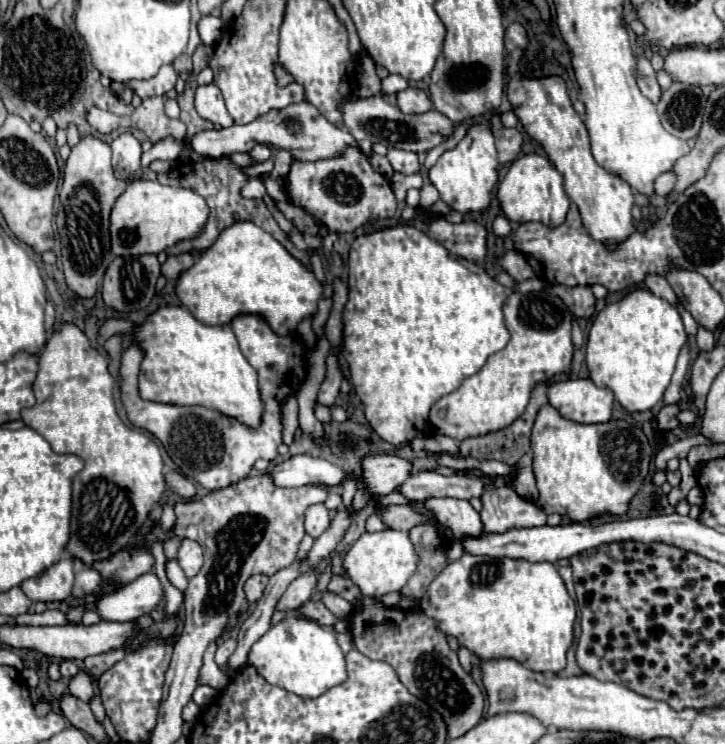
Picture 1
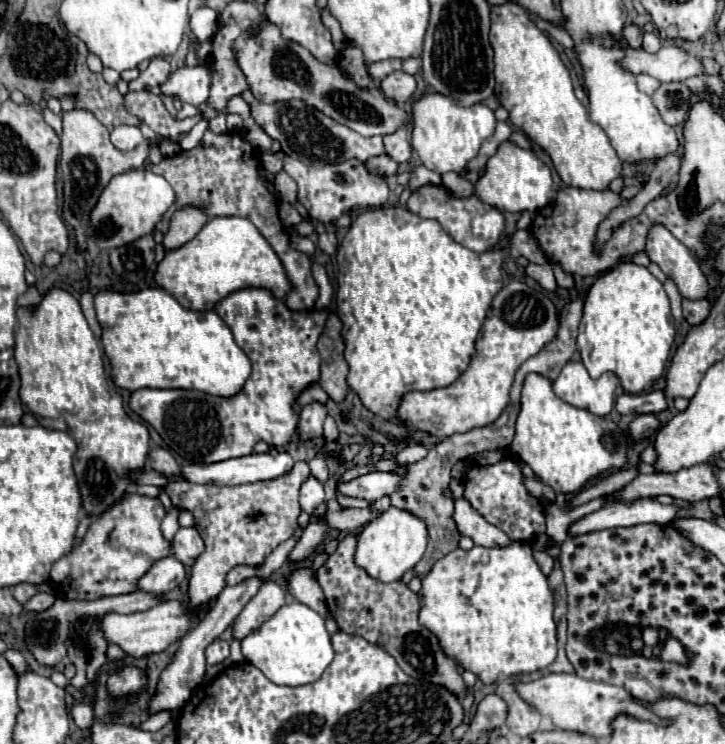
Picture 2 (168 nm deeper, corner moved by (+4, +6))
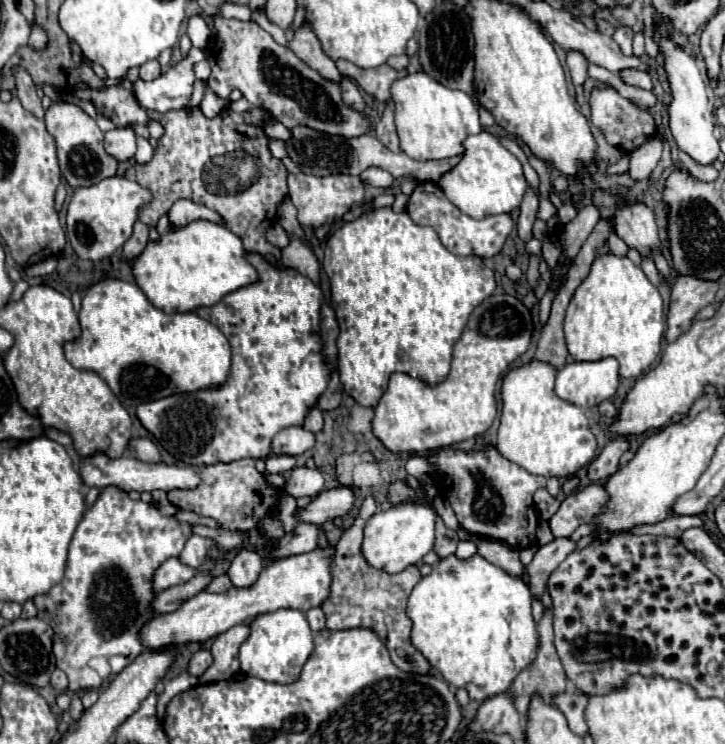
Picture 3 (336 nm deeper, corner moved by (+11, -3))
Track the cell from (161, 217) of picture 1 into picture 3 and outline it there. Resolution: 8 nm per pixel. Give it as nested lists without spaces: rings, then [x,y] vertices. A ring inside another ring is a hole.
[[[107,177],[93,187],[79,187],[73,191],[67,207],[67,241],[81,259],[99,261],[115,253],[133,231],[137,209],[151,201],[151,193],[127,177]]]

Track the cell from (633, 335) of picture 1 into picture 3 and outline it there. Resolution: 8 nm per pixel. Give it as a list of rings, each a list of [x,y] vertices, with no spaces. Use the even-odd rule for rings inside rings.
[[[613,253],[597,255],[589,269],[589,275],[577,287],[567,307],[565,341],[567,341],[569,355],[575,361],[599,361],[605,357],[615,357],[619,361],[619,375],[627,379],[637,379],[651,367],[651,363],[661,351],[663,329],[665,329],[663,317],[665,317],[663,299],[657,287],[645,277],[641,267],[637,267],[629,257],[617,257]]]

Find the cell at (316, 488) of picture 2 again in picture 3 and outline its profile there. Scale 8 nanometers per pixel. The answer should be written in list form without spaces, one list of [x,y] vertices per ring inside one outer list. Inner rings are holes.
[[[293,467],[285,483],[285,491],[289,491],[295,499],[305,495],[315,497],[319,491],[323,491],[323,475],[317,469]]]

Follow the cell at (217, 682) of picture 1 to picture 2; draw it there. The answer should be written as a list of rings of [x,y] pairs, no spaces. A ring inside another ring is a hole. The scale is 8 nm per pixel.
[[[250,578],[244,580],[236,586],[226,586],[220,596],[216,598],[216,602],[212,604],[212,608],[208,610],[208,614],[194,626],[194,630],[190,634],[186,634],[180,642],[178,652],[174,654],[174,660],[168,664],[168,668],[162,672],[156,694],[150,700],[150,712],[160,712],[160,710],[172,710],[172,708],[182,708],[184,702],[188,702],[188,698],[192,696],[192,692],[196,690],[196,686],[202,684],[202,678],[206,674],[206,656],[204,650],[206,646],[216,640],[242,612],[242,608],[248,604],[248,600],[258,592],[258,588],[262,586],[260,578]]]

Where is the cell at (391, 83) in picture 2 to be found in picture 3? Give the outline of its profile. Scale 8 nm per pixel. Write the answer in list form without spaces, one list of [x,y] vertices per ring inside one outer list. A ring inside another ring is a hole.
[[[337,61],[337,69],[353,79],[365,93],[369,93],[371,97],[375,97],[377,101],[385,103],[391,99],[391,83],[397,79],[397,77],[403,77],[405,71],[395,71],[391,69],[389,65],[381,65],[381,67],[375,67],[375,69],[361,69],[349,61]]]

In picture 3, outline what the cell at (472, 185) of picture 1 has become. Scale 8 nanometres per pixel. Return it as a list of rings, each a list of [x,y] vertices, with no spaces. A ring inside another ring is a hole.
[[[423,71],[407,73],[395,79],[391,85],[391,99],[395,103],[395,127],[399,133],[401,149],[417,161],[445,159],[463,153],[463,139],[473,133],[481,133],[479,105],[465,91],[453,91],[443,83],[437,83],[431,75]]]

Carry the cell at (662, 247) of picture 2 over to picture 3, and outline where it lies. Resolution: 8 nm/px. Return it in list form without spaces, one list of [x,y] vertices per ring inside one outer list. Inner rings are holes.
[[[625,203],[615,209],[615,233],[629,245],[635,247],[641,255],[649,255],[653,249],[659,249],[657,225],[653,211],[641,203]]]

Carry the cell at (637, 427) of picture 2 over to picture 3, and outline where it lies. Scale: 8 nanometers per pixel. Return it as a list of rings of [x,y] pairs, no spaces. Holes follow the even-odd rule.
[[[615,437],[611,439],[603,451],[593,459],[593,463],[589,463],[587,467],[587,477],[593,483],[603,483],[607,477],[611,477],[617,467],[619,467],[619,457],[627,451],[629,443],[623,437]]]

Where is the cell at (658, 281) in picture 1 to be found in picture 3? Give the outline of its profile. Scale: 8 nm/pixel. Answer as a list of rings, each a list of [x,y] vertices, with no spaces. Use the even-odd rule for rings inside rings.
[[[611,229],[611,233],[609,233],[609,237],[607,237],[607,245],[609,245],[609,249],[611,249],[615,255],[625,255],[625,253],[627,253],[627,245],[613,233],[613,229]]]

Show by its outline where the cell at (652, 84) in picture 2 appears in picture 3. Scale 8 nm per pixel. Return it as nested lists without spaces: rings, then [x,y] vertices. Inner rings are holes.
[[[621,71],[619,77],[627,83],[627,85],[635,85],[635,87],[643,87],[643,89],[651,89],[651,77],[643,71]]]

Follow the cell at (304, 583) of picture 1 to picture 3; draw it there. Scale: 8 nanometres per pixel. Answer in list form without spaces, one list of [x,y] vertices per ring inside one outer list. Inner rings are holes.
[[[241,623],[231,627],[229,631],[215,637],[211,645],[213,665],[205,671],[205,675],[199,677],[199,683],[217,683],[221,679],[229,679],[229,675],[235,675],[239,671],[239,645],[247,639],[249,625]]]

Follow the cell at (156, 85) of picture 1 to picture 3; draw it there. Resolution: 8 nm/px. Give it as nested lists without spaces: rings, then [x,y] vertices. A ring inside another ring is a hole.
[[[151,59],[149,63],[143,63],[139,67],[139,77],[143,81],[151,81],[151,79],[157,79],[161,75],[161,67],[159,67],[159,61],[157,59]]]

